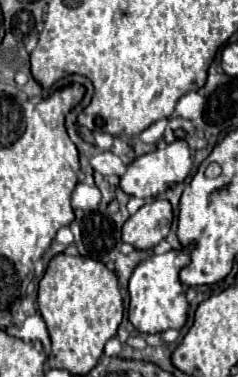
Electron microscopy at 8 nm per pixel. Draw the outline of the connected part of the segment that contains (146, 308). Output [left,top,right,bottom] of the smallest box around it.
[128,251,190,334]

